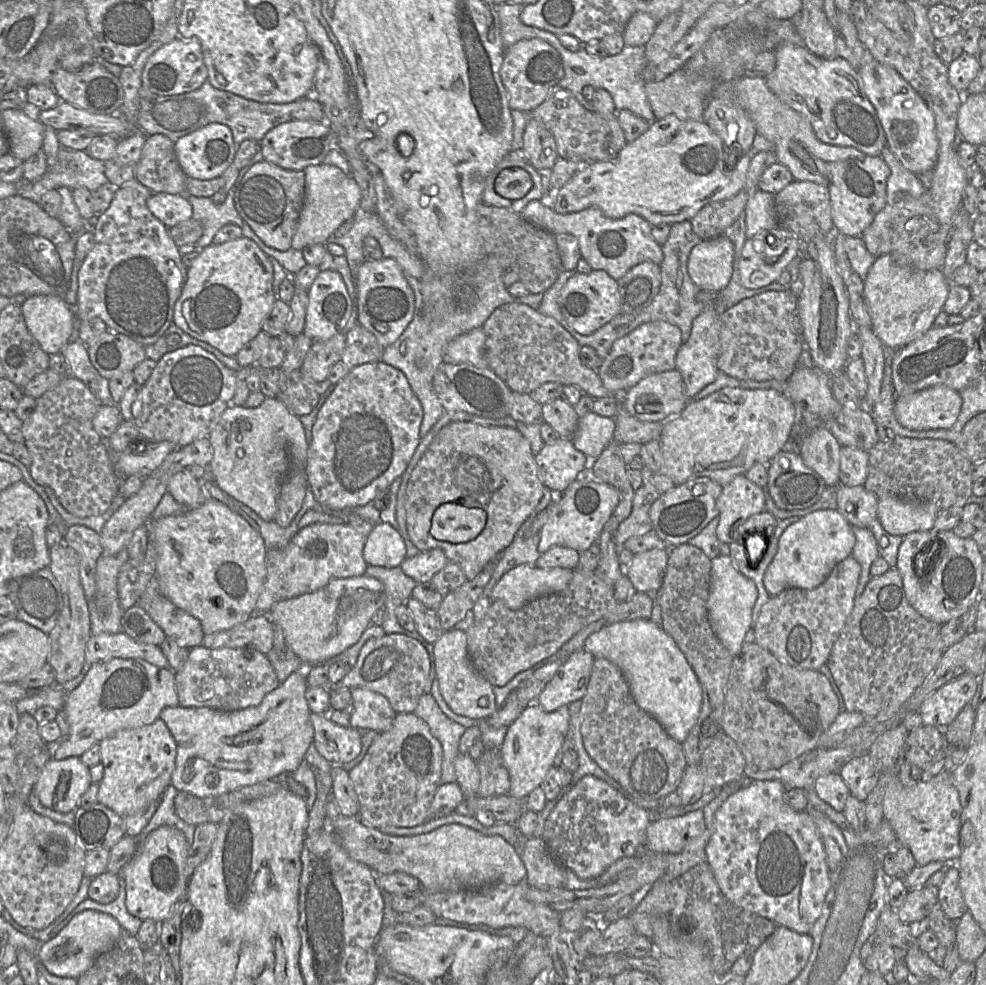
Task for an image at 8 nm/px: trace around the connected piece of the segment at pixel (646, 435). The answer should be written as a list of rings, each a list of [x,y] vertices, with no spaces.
[[[615,403],[615,430],[613,440],[619,444],[645,444],[652,440],[659,440],[663,428],[661,422],[643,422],[631,416],[623,404]]]

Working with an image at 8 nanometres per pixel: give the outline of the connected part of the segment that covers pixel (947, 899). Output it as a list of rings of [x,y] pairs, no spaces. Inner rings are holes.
[[[947,865],[944,879],[937,888],[938,902],[949,919],[958,921],[968,912],[968,907],[959,884],[959,869],[957,865]]]

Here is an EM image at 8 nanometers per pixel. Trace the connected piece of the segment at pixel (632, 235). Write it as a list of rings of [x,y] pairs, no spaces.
[[[541,200],[530,201],[520,215],[524,221],[553,235],[564,233],[575,236],[579,241],[581,258],[589,263],[592,270],[604,270],[616,281],[641,262],[654,262],[660,266],[663,261],[662,247],[651,234],[652,225],[640,215],[628,214],[612,219],[596,207],[558,214]]]

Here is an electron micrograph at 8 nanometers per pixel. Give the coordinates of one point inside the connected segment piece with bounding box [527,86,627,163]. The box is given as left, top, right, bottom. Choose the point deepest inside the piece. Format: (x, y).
(582, 136)

